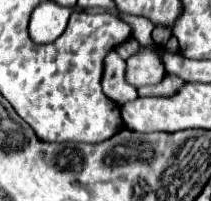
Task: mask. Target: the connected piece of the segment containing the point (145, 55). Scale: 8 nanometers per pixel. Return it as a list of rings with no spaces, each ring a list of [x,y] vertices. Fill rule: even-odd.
[[[141,45],[139,51],[127,59],[125,79],[137,89],[149,83],[161,83],[165,75],[167,71],[161,61],[161,55],[149,45]]]

